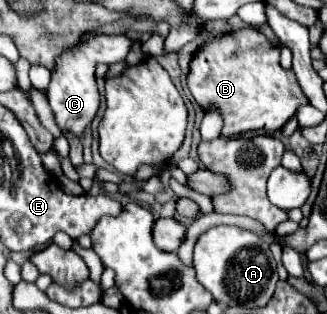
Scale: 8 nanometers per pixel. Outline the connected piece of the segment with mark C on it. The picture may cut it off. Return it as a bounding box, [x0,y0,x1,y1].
[47,33,131,137]

